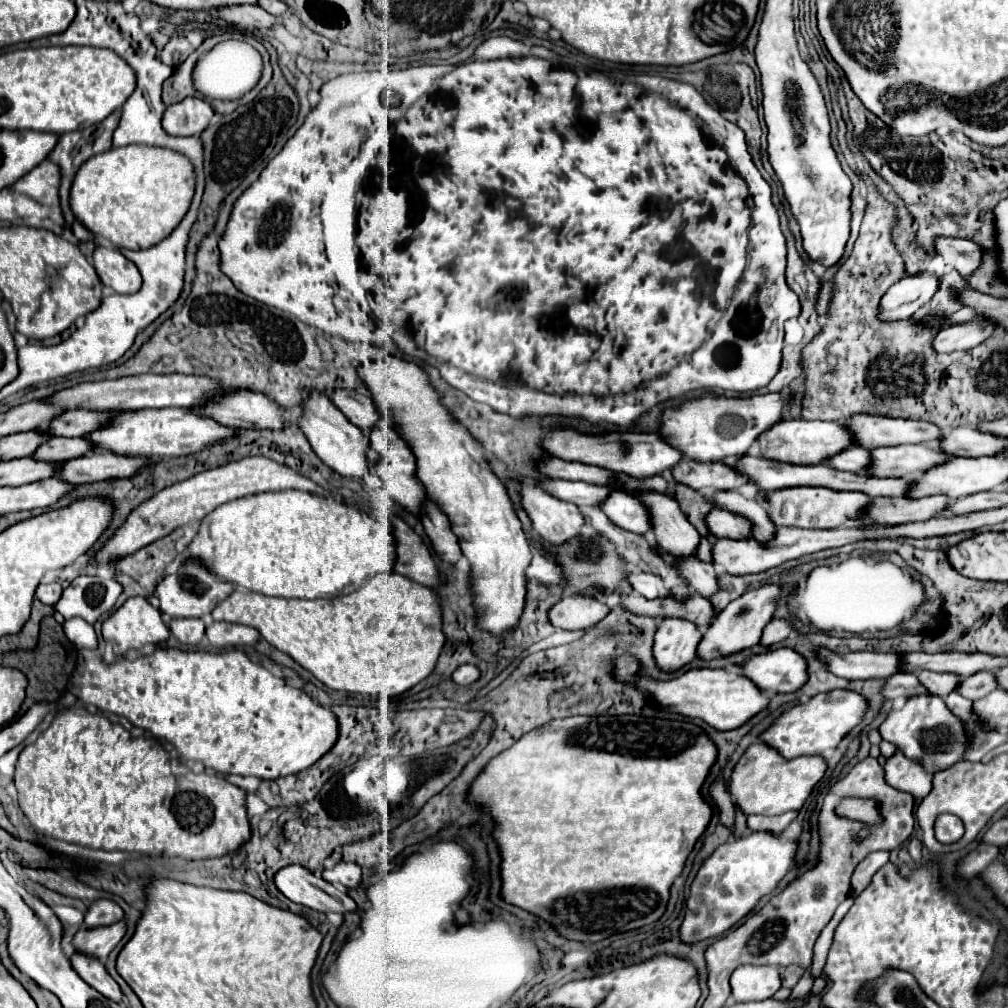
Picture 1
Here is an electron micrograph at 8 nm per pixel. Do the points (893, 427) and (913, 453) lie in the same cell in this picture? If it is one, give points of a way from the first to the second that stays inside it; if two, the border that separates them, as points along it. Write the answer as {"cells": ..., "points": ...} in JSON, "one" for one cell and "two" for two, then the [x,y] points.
{"cells":"two","points":[[870,451],[872,449],[883,446],[893,447],[896,445],[907,444],[924,444],[928,445],[928,447],[937,448]]}

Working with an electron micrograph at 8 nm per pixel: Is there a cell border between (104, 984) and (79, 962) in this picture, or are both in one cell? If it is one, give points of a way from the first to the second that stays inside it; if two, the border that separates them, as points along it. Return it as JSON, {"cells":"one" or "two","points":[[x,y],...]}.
{"cells":"one","points":[[93,981]]}

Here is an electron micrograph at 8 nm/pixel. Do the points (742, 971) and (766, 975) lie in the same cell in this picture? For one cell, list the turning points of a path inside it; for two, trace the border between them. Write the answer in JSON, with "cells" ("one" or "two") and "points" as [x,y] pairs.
{"cells":"one","points":[[754,975]]}

